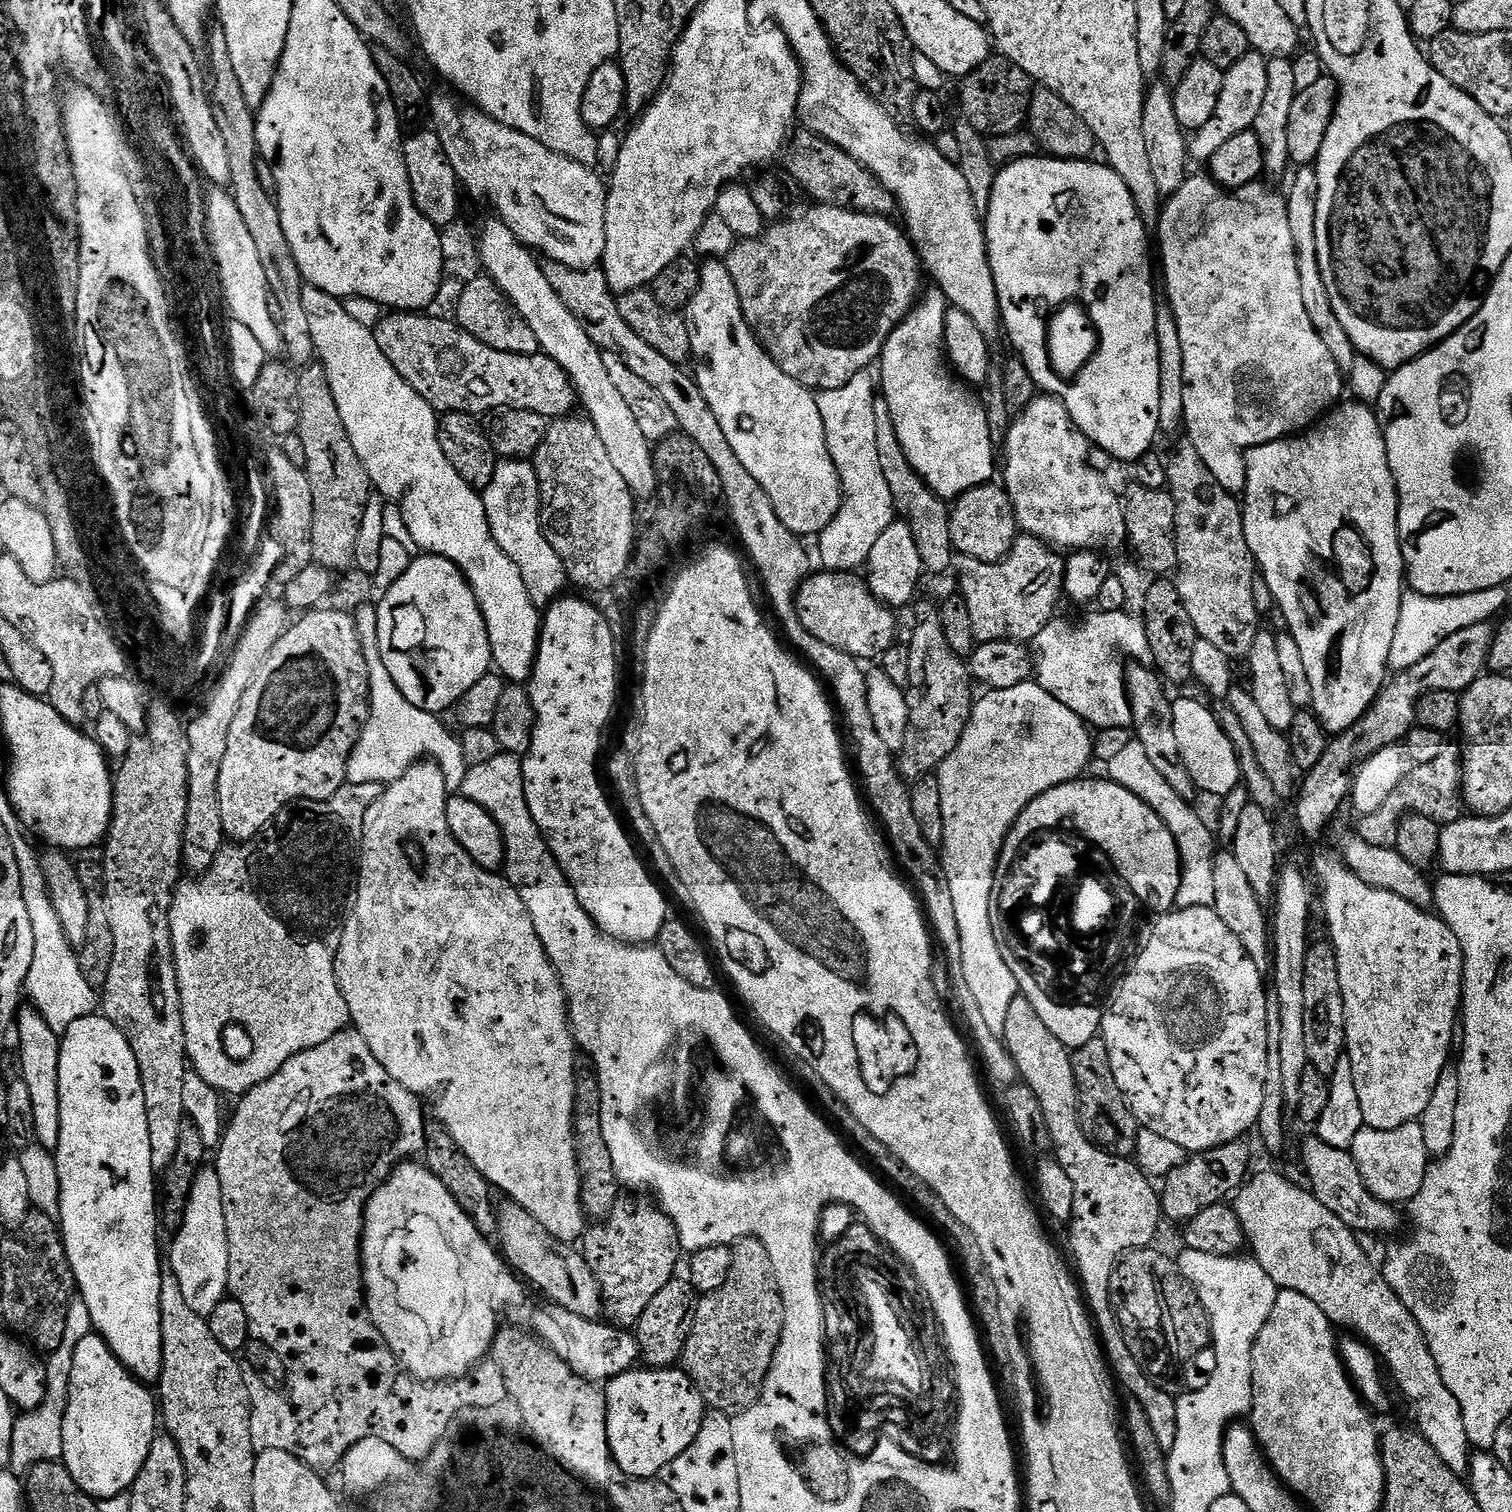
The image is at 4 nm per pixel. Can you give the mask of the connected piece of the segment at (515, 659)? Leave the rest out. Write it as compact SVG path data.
M306 286L302 290L302 306L306 310L310 325L310 338L314 338L318 363L326 370L330 390L334 390L334 402L338 402L338 414L342 414L342 426L354 446L354 454L366 466L366 474L372 481L372 487L385 501L396 504L406 518L406 527L414 537L416 548L429 556L441 556L462 570L468 579L468 585L474 590L478 606L484 615L486 630L490 634L492 662L495 671L505 681L527 685L532 678L536 651L540 645L541 613L532 603L530 594L526 594L526 582L518 574L518 566L506 558L502 546L494 542L490 522L486 518L486 506L483 495L472 488L450 466L446 454L442 454L440 445L440 426L438 413L419 396L394 370L390 358L378 350L376 333L371 328L354 322L346 314L343 303L337 297L322 290Z

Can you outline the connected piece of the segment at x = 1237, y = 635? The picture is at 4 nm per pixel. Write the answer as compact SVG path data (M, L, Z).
M1184 442L1172 457L1167 457L1166 463L1166 488L1172 493L1176 507L1178 562L1174 583L1178 594L1182 594L1182 602L1190 614L1190 622L1194 622L1194 630L1199 639L1211 642L1215 648L1222 650L1222 654L1230 658L1247 657L1250 646L1254 646L1254 638L1261 627L1262 617L1254 608L1253 581L1258 575L1258 569L1256 561L1252 558L1250 546L1246 542L1241 501L1233 493L1218 486L1218 478L1214 478L1214 474L1206 470L1206 462L1198 458L1198 450L1194 450L1191 442Z

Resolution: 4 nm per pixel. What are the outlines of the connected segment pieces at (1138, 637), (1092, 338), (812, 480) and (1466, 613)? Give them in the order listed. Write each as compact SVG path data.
M1094 610L1092 612L1080 625L1076 625L1062 616L1053 617L1052 621L1038 632L1030 642L1034 678L1047 693L1057 698L1058 702L1064 706L1069 707L1091 729L1129 729L1132 725L1132 711L1129 706L1128 690L1125 686L1126 662L1120 658L1116 650L1128 656L1127 659L1131 661L1151 665L1153 651L1150 650L1149 636L1146 634L1143 619L1139 615L1134 616L1126 610L1106 612Z
M1033 154L1023 156L1020 160L1014 160L1010 164L1003 165L997 171L994 178L994 190L990 194L990 202L988 203L988 211L983 213L982 219L984 222L984 237L988 243L988 261L990 262L990 270L994 274L994 282L998 290L998 302L1000 303L1000 318L1002 321L1003 331L1006 333L1006 340L1013 344L1015 355L1020 357L1022 363L1026 366L1026 370L1030 370L1030 378L1034 378L1037 389L1041 393L1056 396L1064 403L1066 410L1070 414L1070 418L1074 422L1074 426L1078 426L1078 430L1088 439L1089 445L1101 448L1108 456L1113 456L1116 460L1129 460L1135 462L1140 457L1153 451L1156 436L1161 435L1160 427L1158 426L1158 338L1154 330L1154 318L1156 317L1156 305L1158 303L1156 296L1156 288L1152 285L1152 260L1148 257L1148 236L1149 229L1144 227L1142 218L1138 214L1138 210L1134 206L1134 198L1130 198L1130 190L1126 190L1126 182L1122 182L1122 178L1118 178L1118 174L1107 163L1099 162L1100 164L1092 164L1091 159L1086 160L1061 160L1053 158L1047 154Z
M708 258L700 264L700 285L694 298L690 298L686 309L686 319L690 330L691 359L694 364L696 360L697 364L697 368L694 368L696 384L702 390L702 398L706 398L706 402L710 402L710 410L714 410L714 418L718 418L718 426L722 426L722 431L726 434L726 442L730 442L730 446L734 446L734 454L738 454L738 462L742 462L742 466L746 466L746 470L750 470L750 474L754 474L754 482L758 482L758 486L762 486L762 490L766 490L770 502L774 502L774 510L778 514L778 518L782 518L782 526L786 526L795 536L801 538L819 537L820 532L826 530L826 526L830 526L830 522L834 522L840 504L844 500L844 489L840 486L840 475L834 466L834 458L830 458L830 450L826 446L826 430L822 426L822 414L818 414L818 402L813 389L802 386L797 380L790 378L790 374L782 371L770 358L766 349L760 345L756 334L750 330L750 326L746 322L744 311L738 302L738 290L734 290L734 278L730 278L730 270L723 259Z
M1501 586L1461 596L1423 596L1411 590L1405 591L1398 614L1398 630L1394 630L1394 642L1390 642L1389 669L1393 673L1404 672L1422 662L1422 658L1450 638L1450 634L1458 634L1458 630L1466 626L1491 621L1491 616L1499 617L1508 604L1508 590Z

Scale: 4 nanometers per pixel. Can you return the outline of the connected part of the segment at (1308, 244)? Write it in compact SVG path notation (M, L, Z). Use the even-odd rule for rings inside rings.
M1302 166L1296 170L1294 180L1289 192L1286 192L1287 217L1289 219L1290 234L1294 237L1295 254L1298 258L1298 274L1301 279L1302 302L1305 303L1306 314L1314 324L1319 338L1326 345L1334 362L1338 363L1340 370L1348 374L1358 357L1356 348L1350 342L1349 335L1338 321L1334 308L1330 303L1330 294L1327 293L1326 284L1321 276L1318 266L1317 240L1314 234L1314 218L1317 216L1318 178L1315 167Z

